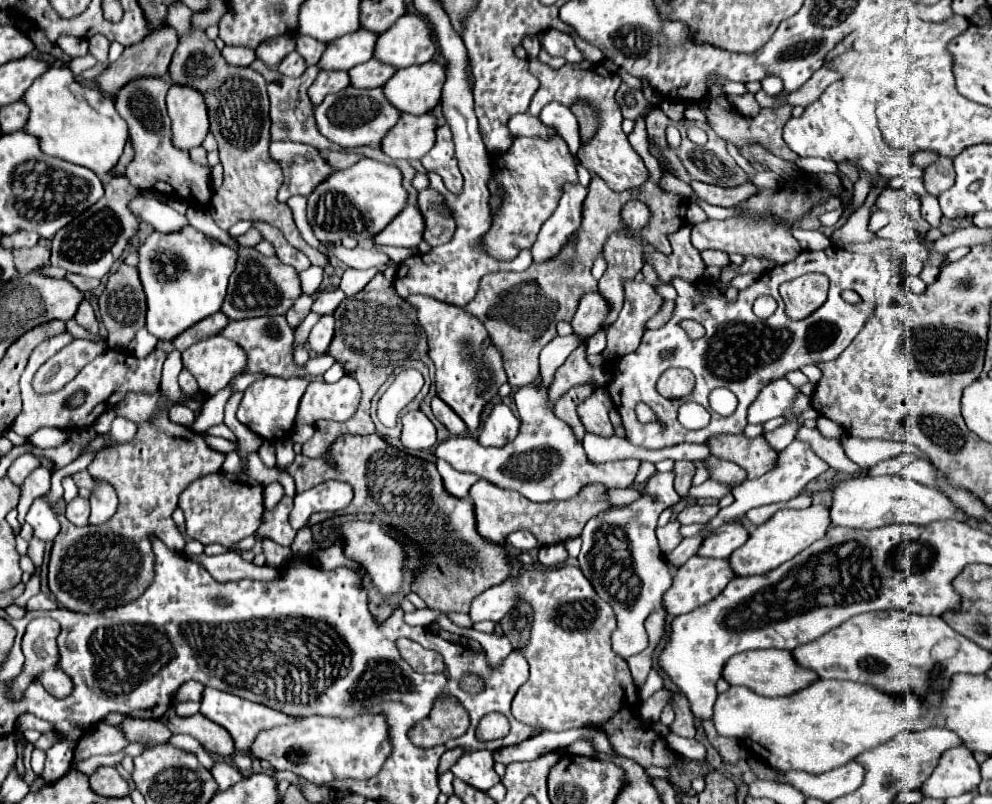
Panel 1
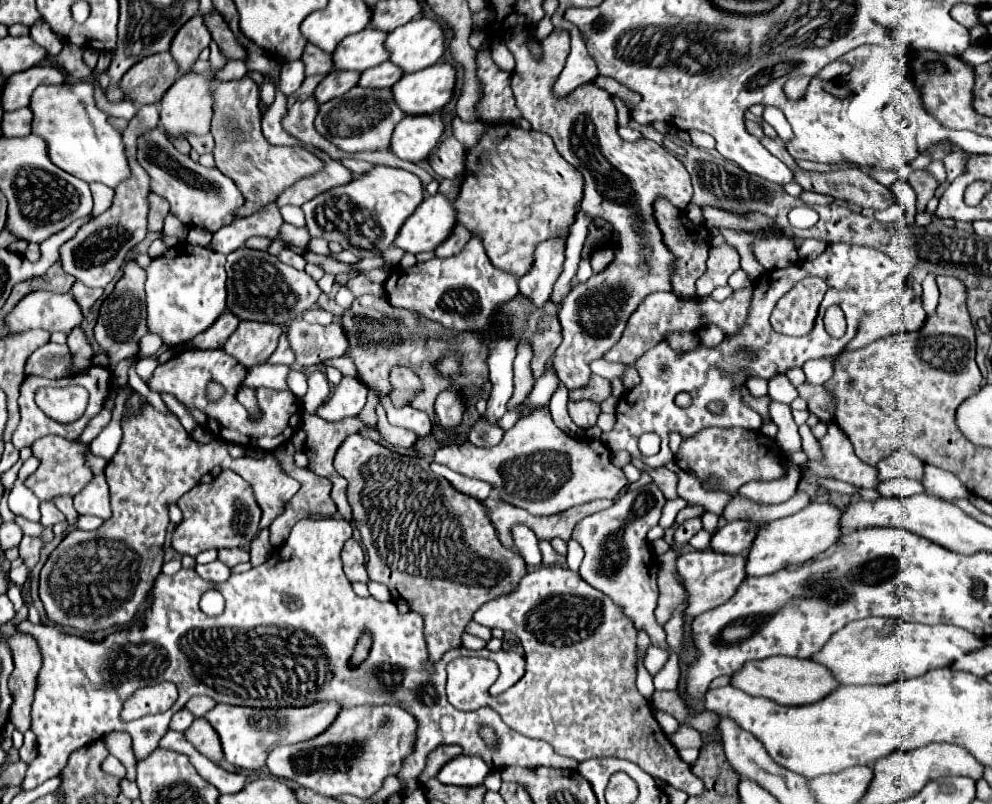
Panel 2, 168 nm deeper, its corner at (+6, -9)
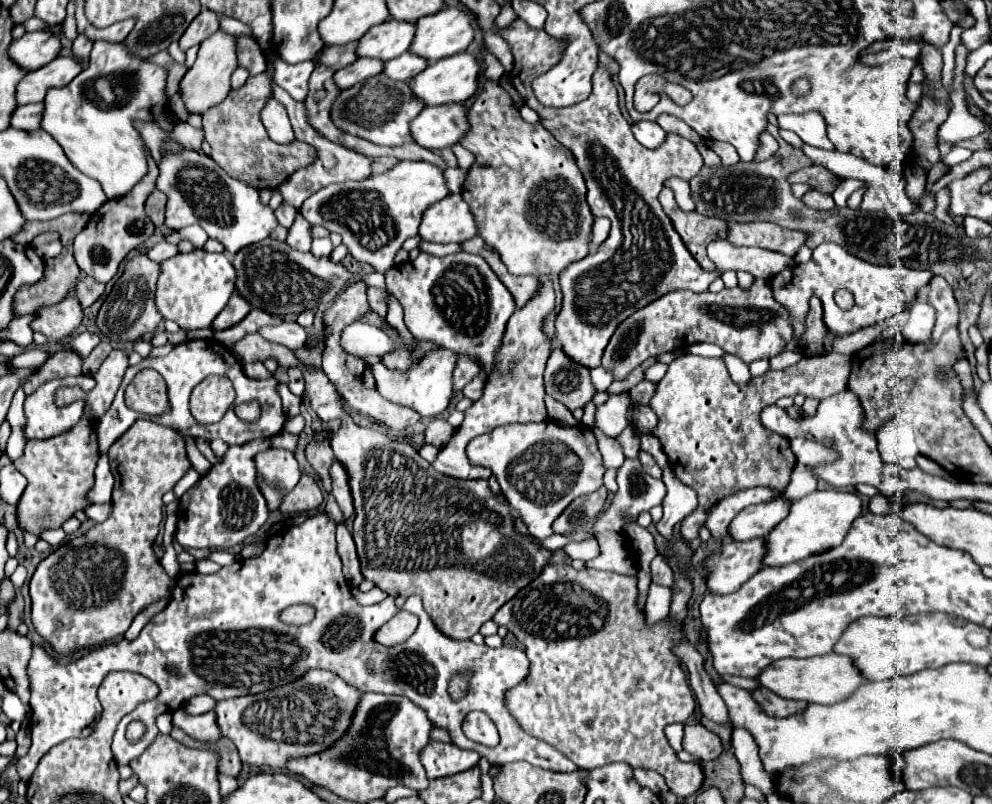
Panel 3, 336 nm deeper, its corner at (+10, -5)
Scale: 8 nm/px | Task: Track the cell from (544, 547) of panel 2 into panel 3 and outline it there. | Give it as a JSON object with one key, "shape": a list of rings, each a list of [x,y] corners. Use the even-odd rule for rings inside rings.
{"shape":[[[596,540],[568,542],[568,546],[564,546],[564,550],[566,550],[566,554],[572,560],[578,558],[578,560],[584,560],[584,562],[588,562],[588,560],[592,560],[592,558],[596,558],[600,554],[600,548],[598,548],[598,542]]]}

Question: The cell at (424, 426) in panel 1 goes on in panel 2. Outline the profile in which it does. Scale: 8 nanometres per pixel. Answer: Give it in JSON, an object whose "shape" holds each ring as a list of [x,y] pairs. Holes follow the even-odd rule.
{"shape":[[[386,394],[380,396],[380,402],[386,406],[388,422],[392,426],[402,426],[406,430],[412,430],[420,440],[430,434],[432,426],[430,426],[430,420],[428,420],[428,416],[424,412],[414,410],[414,408],[394,408]]]}

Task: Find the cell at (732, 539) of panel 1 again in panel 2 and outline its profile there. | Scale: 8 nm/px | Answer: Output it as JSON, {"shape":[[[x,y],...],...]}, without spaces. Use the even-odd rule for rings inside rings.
{"shape":[[[728,522],[714,532],[710,550],[718,554],[732,554],[732,556],[744,554],[752,544],[752,538],[756,538],[758,528],[760,526],[752,522]]]}

